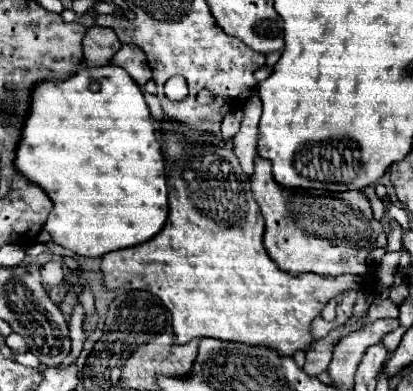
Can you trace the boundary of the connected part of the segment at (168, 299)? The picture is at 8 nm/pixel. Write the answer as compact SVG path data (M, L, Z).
M170 120L162 122L162 128L162 148L166 150L166 156L174 160L174 168L168 176L168 222L150 242L102 256L100 270L104 274L106 290L146 290L156 294L172 314L176 344L188 344L192 338L216 338L250 346L266 346L280 356L294 356L296 350L308 350L314 342L310 332L312 320L320 316L322 308L330 300L338 298L348 288L358 288L362 280L346 274L326 278L318 274L290 276L282 272L270 260L262 244L264 218L256 200L252 198L250 182L246 180L246 174L232 152L232 144L214 140L210 134L196 132Z

